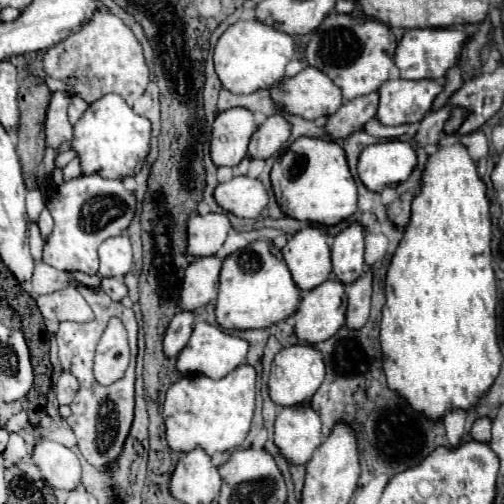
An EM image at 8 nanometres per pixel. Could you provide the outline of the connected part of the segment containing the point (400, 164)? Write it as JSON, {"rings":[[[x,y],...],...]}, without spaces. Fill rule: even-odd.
{"rings":[[[389,139],[363,149],[359,157],[359,177],[369,191],[383,191],[409,179],[417,167],[415,147],[407,141]]]}

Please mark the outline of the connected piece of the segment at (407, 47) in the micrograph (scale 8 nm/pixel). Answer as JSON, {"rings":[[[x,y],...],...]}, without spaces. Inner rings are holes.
{"rings":[[[427,27],[427,29],[409,29],[405,31],[401,43],[395,51],[395,65],[401,71],[403,79],[437,79],[441,81],[445,73],[459,63],[459,55],[467,45],[467,33],[463,29],[451,27]]]}

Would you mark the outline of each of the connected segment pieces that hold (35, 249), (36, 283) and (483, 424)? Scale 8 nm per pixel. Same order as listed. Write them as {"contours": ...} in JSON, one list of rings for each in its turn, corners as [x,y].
{"contours":[[[[31,223],[31,227],[29,227],[29,247],[31,247],[33,259],[35,261],[41,261],[41,257],[43,257],[43,241],[39,237],[37,223]]],[[[37,263],[35,265],[35,273],[33,273],[33,289],[37,295],[47,295],[47,293],[55,293],[61,291],[63,287],[69,285],[69,275],[65,271],[59,271],[47,263]]],[[[477,419],[475,425],[473,425],[471,435],[479,443],[489,443],[491,441],[491,423],[489,423],[489,419]]]]}

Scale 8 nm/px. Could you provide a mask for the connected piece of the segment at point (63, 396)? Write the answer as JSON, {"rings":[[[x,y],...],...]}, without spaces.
{"rings":[[[63,371],[55,383],[55,395],[57,395],[57,401],[59,405],[69,405],[75,397],[75,393],[79,391],[79,383],[77,379],[69,373],[69,371]]]}

